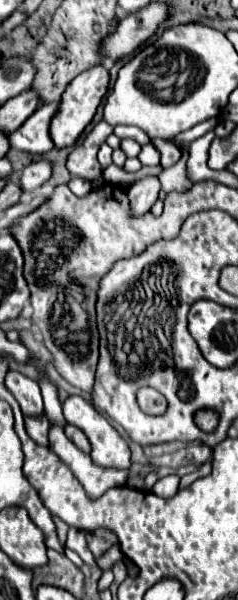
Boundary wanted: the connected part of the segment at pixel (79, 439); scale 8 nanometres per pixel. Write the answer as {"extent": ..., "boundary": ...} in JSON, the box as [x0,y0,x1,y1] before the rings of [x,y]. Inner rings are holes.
{"extent":[64,424,91,452],"boundary":[[[66,424],[64,428],[66,436],[75,444],[79,446],[83,452],[91,452],[91,446],[89,446],[89,440],[85,438],[85,434],[79,430],[79,428],[70,426],[70,424]]]}

